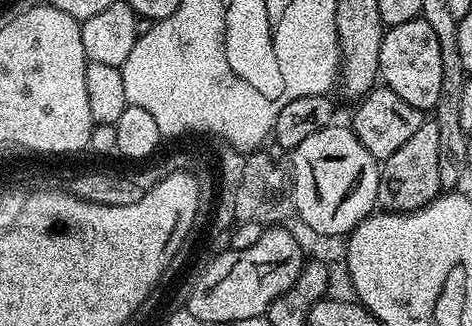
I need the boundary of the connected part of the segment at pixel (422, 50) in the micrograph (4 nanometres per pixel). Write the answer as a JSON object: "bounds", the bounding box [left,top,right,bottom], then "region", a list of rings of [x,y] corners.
{"bounds":[378,18,443,113],"region":[[[423,18],[396,25],[383,34],[378,74],[381,82],[392,89],[392,93],[404,97],[404,101],[408,101],[408,105],[417,111],[426,113],[436,107],[443,77],[440,44],[431,26]]]}

